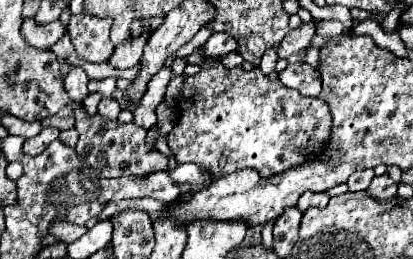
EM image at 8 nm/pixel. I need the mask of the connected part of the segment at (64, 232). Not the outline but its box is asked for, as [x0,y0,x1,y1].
[49,219,87,243]

